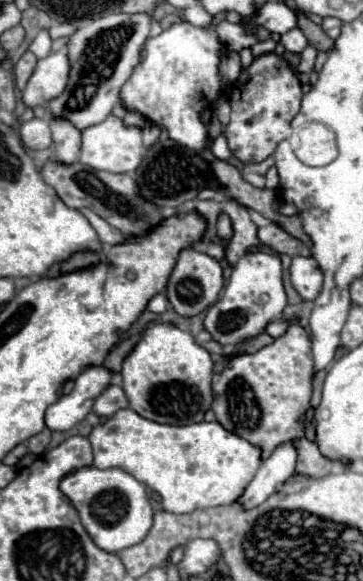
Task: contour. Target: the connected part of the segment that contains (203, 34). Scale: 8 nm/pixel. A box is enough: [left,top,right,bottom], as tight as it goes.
[119,21,223,151]

